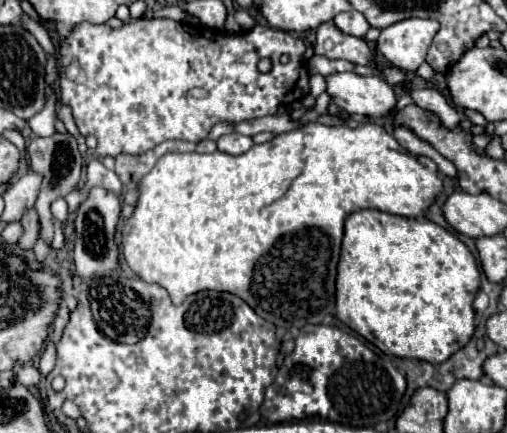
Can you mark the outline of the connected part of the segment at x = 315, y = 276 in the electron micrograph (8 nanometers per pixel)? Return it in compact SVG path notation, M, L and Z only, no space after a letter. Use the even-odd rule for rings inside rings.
M367 121L357 128L349 126L325 126L319 122L309 122L297 130L279 134L273 142L255 144L249 152L231 156L225 152L213 154L165 154L159 158L155 168L139 182L141 196L137 200L137 208L129 220L123 224L123 256L131 270L145 282L155 282L163 286L173 304L181 304L187 296L201 292L201 290L217 290L217 292L231 292L245 300L261 318L267 322L281 326L281 328L301 328L305 324L321 324L327 316L335 316L335 276L337 264L341 254L341 240L343 240L343 226L345 218L363 208L375 208L387 214L399 214L405 218L423 218L427 208L437 200L443 192L443 180L439 178L437 164L427 156L413 156L403 150L391 134L387 134L375 122Z

